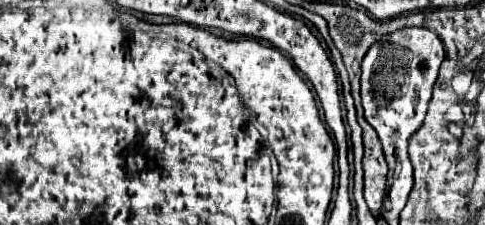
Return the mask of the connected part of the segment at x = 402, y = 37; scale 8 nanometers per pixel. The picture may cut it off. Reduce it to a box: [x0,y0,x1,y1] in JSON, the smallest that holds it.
[361,27,445,187]

